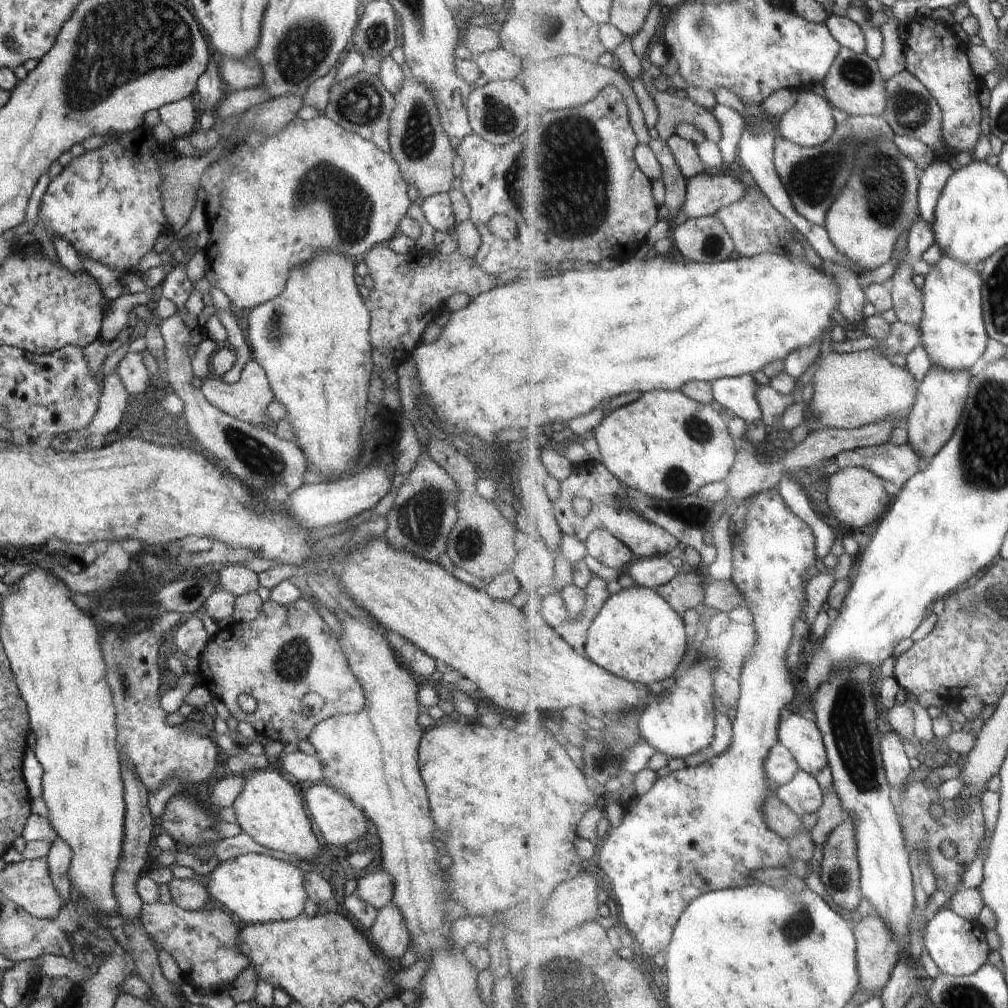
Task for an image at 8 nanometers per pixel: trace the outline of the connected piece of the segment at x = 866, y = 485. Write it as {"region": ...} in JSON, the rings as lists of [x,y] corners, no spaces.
{"region":[[[852,466],[841,469],[829,476],[828,509],[834,513],[834,516],[842,524],[848,524],[854,529],[868,526],[868,524],[876,522],[879,518],[883,518],[893,505],[894,498],[884,488],[884,481],[886,481],[884,478],[880,478],[876,472],[872,472],[868,468]]]}

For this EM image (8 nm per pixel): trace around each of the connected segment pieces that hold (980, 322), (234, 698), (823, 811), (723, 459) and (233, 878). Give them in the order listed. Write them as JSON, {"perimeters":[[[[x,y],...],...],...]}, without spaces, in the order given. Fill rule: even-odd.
{"perimeters":[[[[942,253],[940,262],[932,266],[930,273],[925,276],[923,292],[925,293],[925,316],[921,325],[923,346],[929,353],[933,366],[942,366],[946,370],[972,370],[976,362],[986,354],[991,338],[984,315],[984,284],[980,272]]],[[[306,597],[293,604],[282,606],[271,599],[263,602],[258,618],[251,622],[240,622],[221,627],[212,636],[198,658],[199,684],[204,686],[213,698],[223,702],[226,708],[239,722],[251,724],[257,734],[268,740],[285,744],[300,743],[308,740],[308,734],[321,721],[338,716],[338,714],[356,714],[364,706],[364,692],[358,678],[348,670],[348,662],[340,650],[340,644],[334,636],[328,634],[328,626],[316,610],[314,601]],[[248,694],[256,699],[257,709],[246,714],[239,709],[238,697]],[[306,694],[318,694],[324,699],[324,706],[318,714],[311,715],[302,708],[302,698]]],[[[834,784],[832,792],[825,793],[824,806],[820,808],[818,814],[819,823],[813,828],[812,837],[814,842],[825,847],[832,830],[836,830],[847,817],[846,808],[842,804],[842,798],[838,794],[836,784]]],[[[656,390],[644,394],[634,404],[606,414],[593,434],[603,456],[602,463],[621,483],[657,498],[671,500],[697,495],[706,484],[725,482],[730,477],[738,459],[738,451],[728,424],[714,406],[693,400],[682,390]]],[[[249,852],[224,862],[215,861],[212,872],[204,878],[209,896],[240,917],[245,923],[256,925],[282,920],[294,920],[304,913],[307,894],[304,872],[296,866]]]]}

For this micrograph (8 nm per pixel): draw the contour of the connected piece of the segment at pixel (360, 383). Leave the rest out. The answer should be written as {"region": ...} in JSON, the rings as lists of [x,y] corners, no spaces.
{"region":[[[318,252],[314,254],[314,258],[308,262],[308,266],[300,266],[300,268],[292,268],[288,272],[288,278],[286,278],[286,285],[284,290],[280,292],[279,296],[276,296],[273,300],[268,300],[264,304],[256,306],[250,316],[248,316],[248,336],[246,336],[246,342],[252,350],[252,359],[256,360],[266,376],[268,376],[268,382],[272,386],[272,392],[274,392],[274,399],[278,400],[284,408],[286,408],[286,418],[296,434],[297,448],[302,450],[304,458],[306,458],[307,469],[316,473],[316,475],[324,478],[343,478],[356,472],[361,467],[361,461],[358,460],[360,456],[360,432],[362,432],[362,426],[364,426],[364,420],[366,420],[366,402],[368,392],[370,390],[370,378],[372,378],[373,361],[372,361],[372,346],[370,339],[370,318],[369,311],[366,307],[365,301],[358,292],[358,286],[354,281],[355,268],[359,259],[354,260],[343,256],[342,254],[336,254],[336,252]]]}

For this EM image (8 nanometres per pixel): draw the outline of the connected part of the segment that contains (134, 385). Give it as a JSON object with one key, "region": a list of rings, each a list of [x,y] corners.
{"region":[[[130,352],[120,360],[116,370],[122,386],[132,396],[144,394],[152,384],[152,376],[144,366],[140,352]]]}

